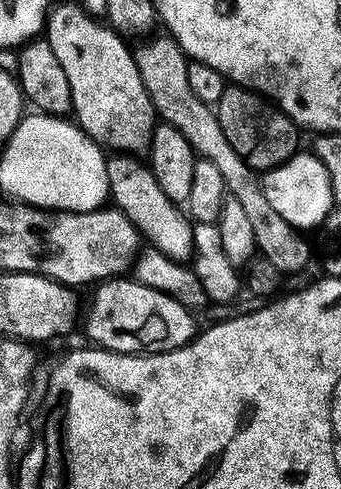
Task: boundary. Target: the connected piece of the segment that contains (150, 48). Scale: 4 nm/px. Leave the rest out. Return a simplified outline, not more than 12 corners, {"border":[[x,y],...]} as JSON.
{"border":[[171,37],[135,53],[160,122],[219,169],[264,262],[299,274],[308,238],[271,209],[258,172],[231,149]]}

